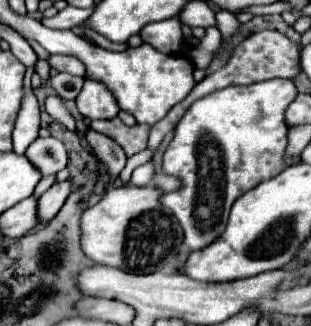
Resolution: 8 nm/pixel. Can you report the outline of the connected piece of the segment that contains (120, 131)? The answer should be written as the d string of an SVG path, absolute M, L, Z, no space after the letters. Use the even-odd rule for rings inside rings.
M114 118L114 120L94 120L90 124L90 128L100 132L100 134L106 134L114 142L118 142L128 156L132 156L132 154L136 154L136 152L146 148L148 132L150 132L150 128L142 126L142 124L126 126L126 124L120 122L120 118Z

